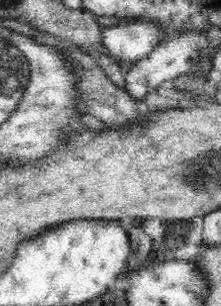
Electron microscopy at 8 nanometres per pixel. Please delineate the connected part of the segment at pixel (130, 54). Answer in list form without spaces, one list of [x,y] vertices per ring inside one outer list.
[[[139,19],[106,27],[100,43],[122,67],[142,60],[164,39],[164,29]]]

